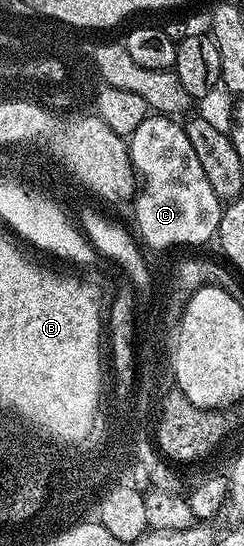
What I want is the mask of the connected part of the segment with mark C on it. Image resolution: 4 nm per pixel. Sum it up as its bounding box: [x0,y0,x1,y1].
[129,115,224,249]

